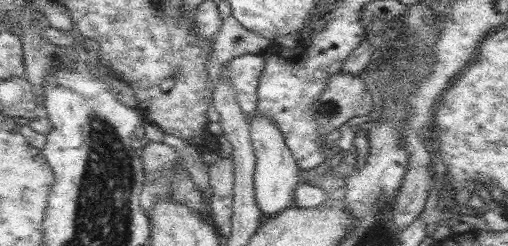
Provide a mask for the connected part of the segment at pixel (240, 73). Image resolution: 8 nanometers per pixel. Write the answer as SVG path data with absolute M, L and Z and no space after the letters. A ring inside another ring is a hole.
M263 53L235 57L228 65L227 76L229 82L233 83L233 90L236 90L240 107L246 113L254 113L259 100L257 94L259 79L266 65Z

